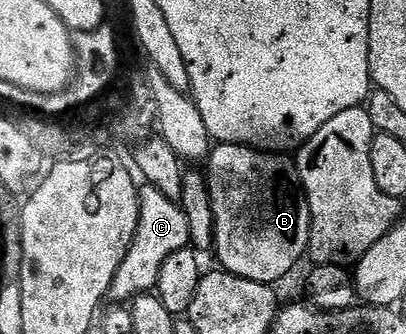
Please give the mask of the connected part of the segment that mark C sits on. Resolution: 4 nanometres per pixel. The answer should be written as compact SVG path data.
M145 184L140 194L139 226L127 250L127 258L119 262L119 270L115 270L115 278L109 287L108 299L113 302L129 302L134 296L152 293L157 286L159 270L163 270L163 262L167 262L175 250L183 250L191 244L191 226L187 226L187 214L183 214L178 201L167 198L167 194L150 184Z

